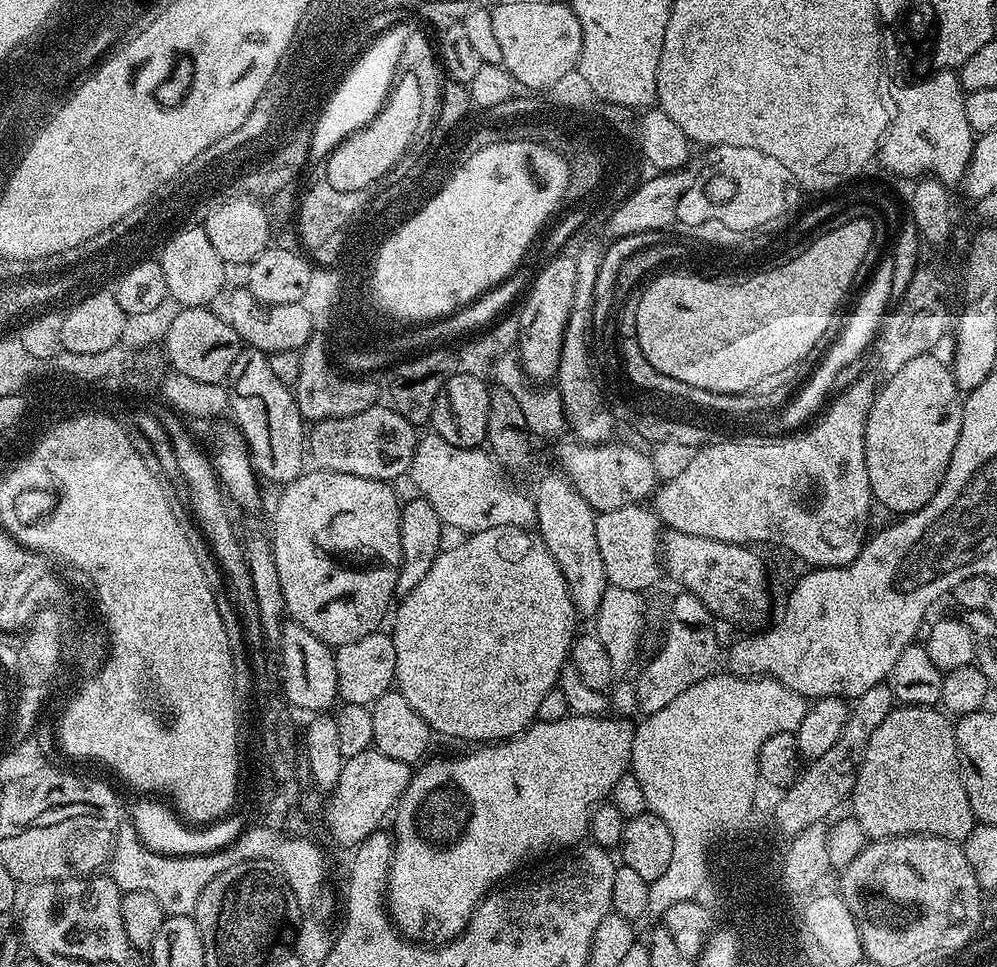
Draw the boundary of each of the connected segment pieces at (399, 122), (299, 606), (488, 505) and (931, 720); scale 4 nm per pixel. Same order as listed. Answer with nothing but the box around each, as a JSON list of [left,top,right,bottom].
[[326,72,420,190],[270,470,402,646],[408,432,537,535],[851,704,978,842]]

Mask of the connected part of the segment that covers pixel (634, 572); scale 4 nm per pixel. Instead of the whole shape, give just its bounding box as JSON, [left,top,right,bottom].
[594,503,662,594]

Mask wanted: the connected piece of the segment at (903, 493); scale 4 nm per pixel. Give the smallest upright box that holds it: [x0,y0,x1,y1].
[866,354,964,514]

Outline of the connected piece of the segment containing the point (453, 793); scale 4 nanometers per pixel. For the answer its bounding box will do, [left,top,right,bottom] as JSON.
[386,714,633,946]

